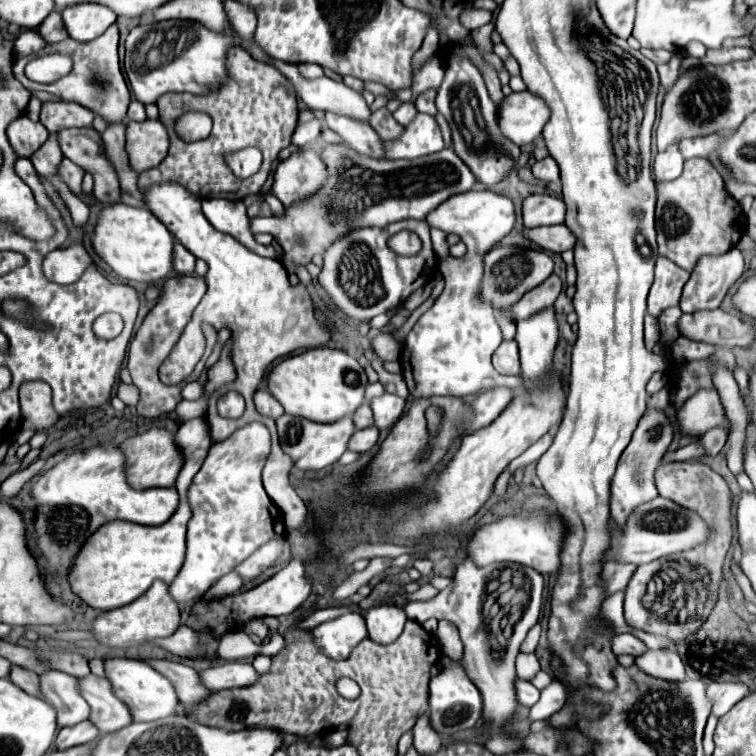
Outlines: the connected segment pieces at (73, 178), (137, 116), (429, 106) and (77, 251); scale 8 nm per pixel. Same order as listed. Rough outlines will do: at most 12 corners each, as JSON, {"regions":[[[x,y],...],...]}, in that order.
{"regions":[[[71,160],[59,162],[57,174],[75,194],[81,194],[85,170]],[[139,100],[129,104],[127,118],[145,120],[145,106]],[[435,88],[421,92],[415,100],[417,110],[435,116]],[[81,242],[44,258],[51,282],[73,284],[92,260]]]}

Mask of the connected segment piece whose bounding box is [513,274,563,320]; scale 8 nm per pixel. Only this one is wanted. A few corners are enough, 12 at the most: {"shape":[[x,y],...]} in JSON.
{"shape":[[557,274],[527,292],[515,306],[517,320],[553,306],[563,288]]}

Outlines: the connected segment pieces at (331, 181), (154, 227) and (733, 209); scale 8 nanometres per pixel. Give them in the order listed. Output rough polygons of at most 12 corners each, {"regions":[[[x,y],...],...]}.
{"regions":[[[323,146],[327,180],[283,216],[251,220],[309,264],[351,228],[423,220],[467,192],[449,148],[373,160]],[[105,204],[93,250],[121,276],[155,284],[173,234],[151,210]],[[707,158],[657,184],[659,254],[691,272],[745,234]]]}

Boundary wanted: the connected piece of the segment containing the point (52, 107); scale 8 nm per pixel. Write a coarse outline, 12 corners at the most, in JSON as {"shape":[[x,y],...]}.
{"shape":[[43,102],[49,132],[91,126],[93,112],[75,102]]}

